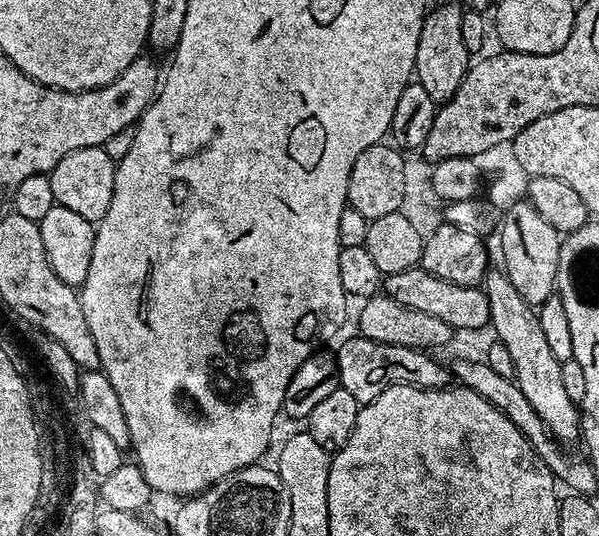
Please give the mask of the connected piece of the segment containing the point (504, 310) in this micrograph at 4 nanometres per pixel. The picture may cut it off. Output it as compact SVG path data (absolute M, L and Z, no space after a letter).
M492 269L488 273L485 289L491 312L490 329L495 329L494 337L505 344L505 348L509 348L509 356L513 359L515 369L514 380L521 388L521 393L529 399L529 405L536 410L537 416L541 416L545 428L549 428L549 432L559 443L578 443L579 407L576 402L569 400L565 392L561 381L563 363L557 360L557 356L553 356L553 348L549 348L549 343L545 340L536 307L521 300L521 292L513 288L502 269Z

